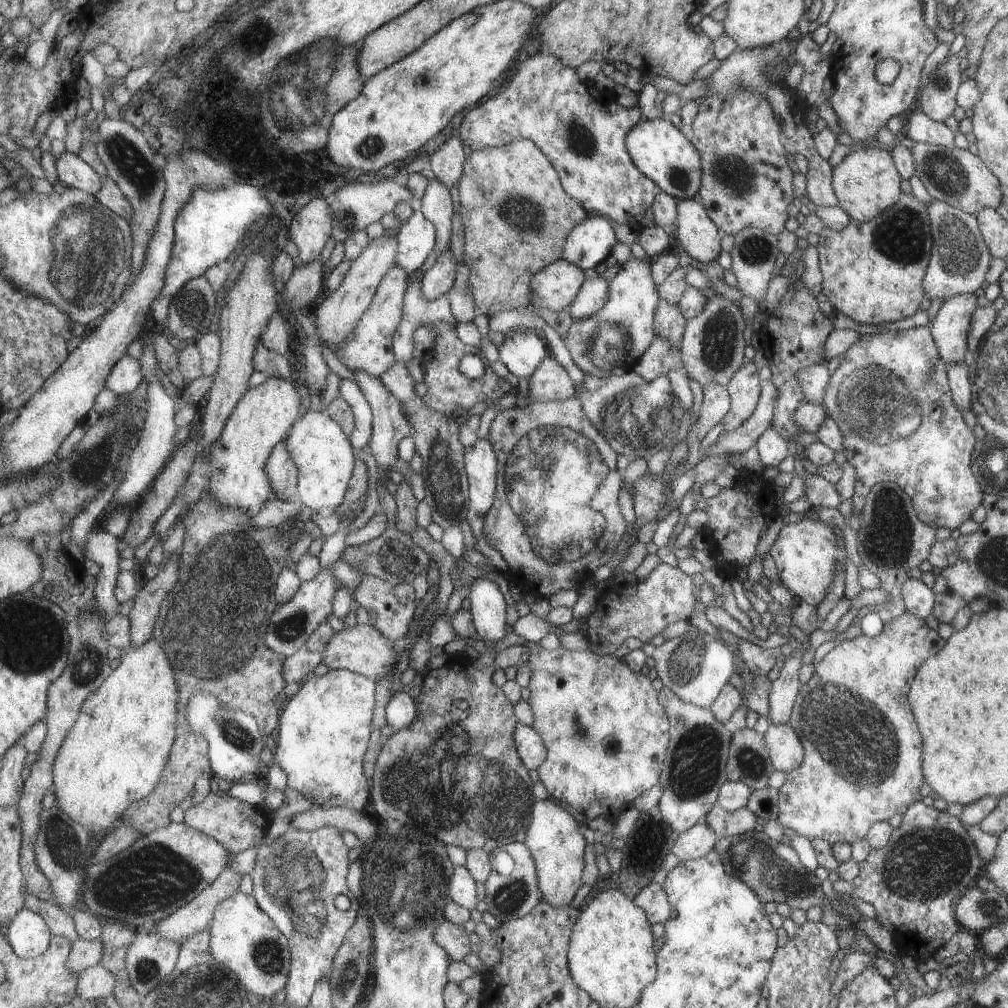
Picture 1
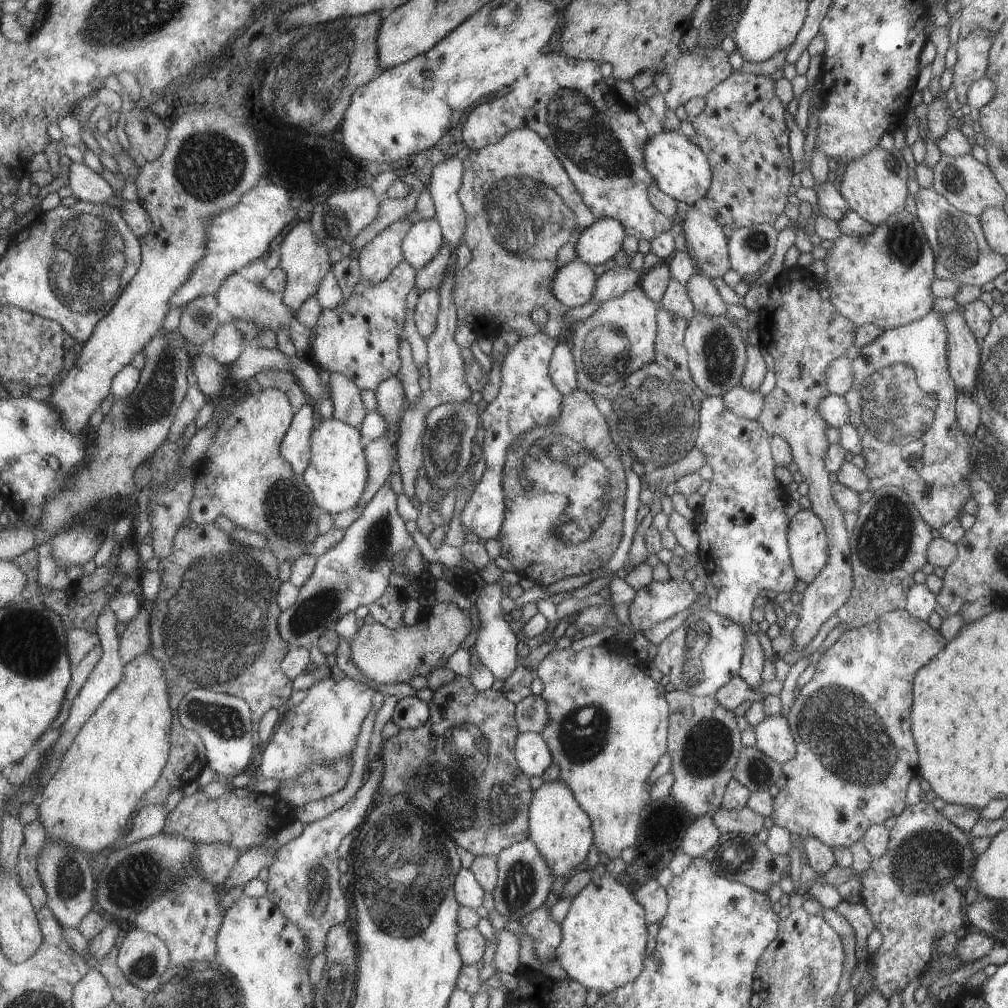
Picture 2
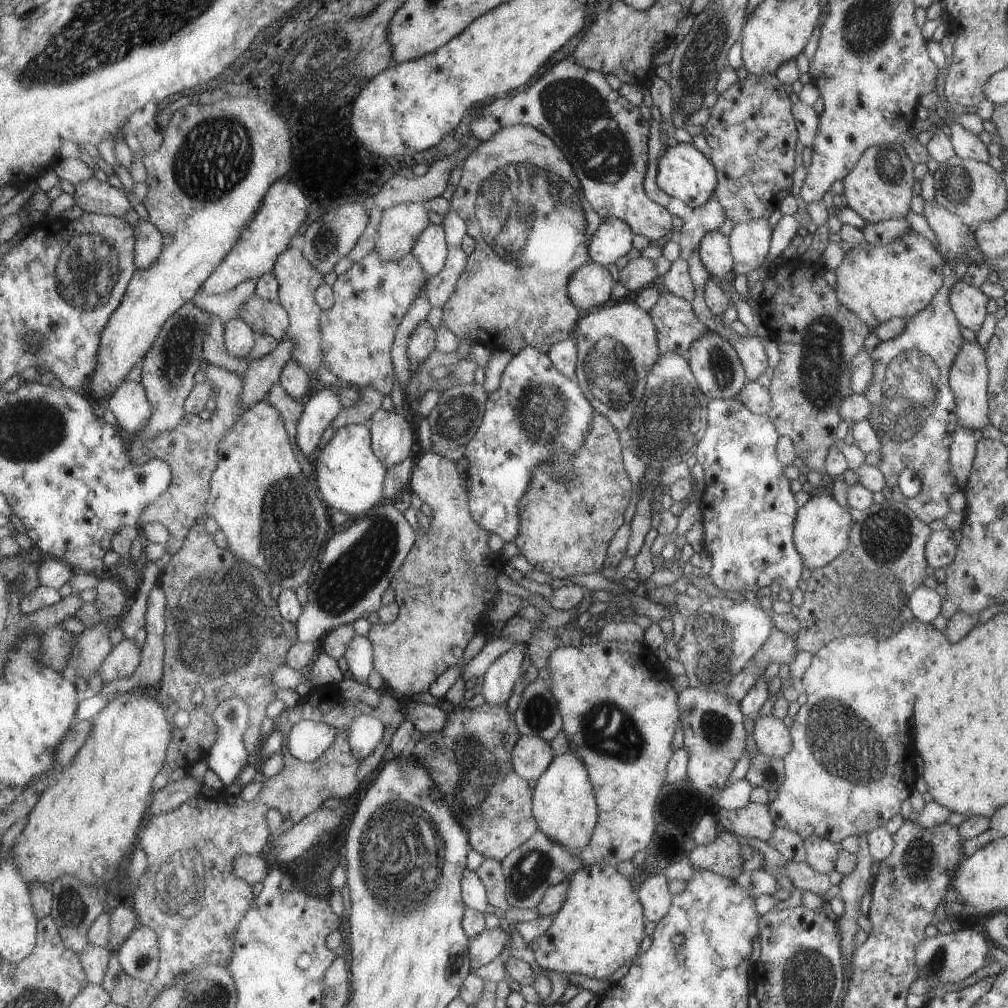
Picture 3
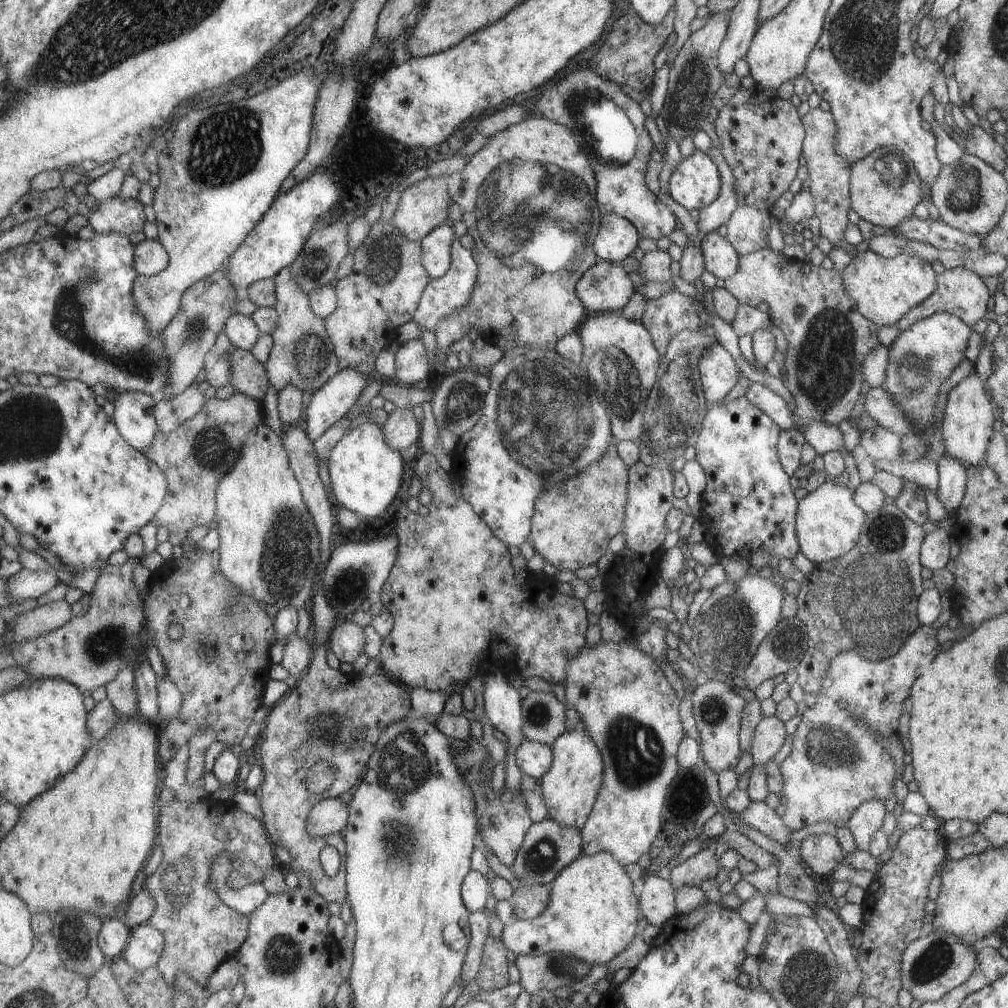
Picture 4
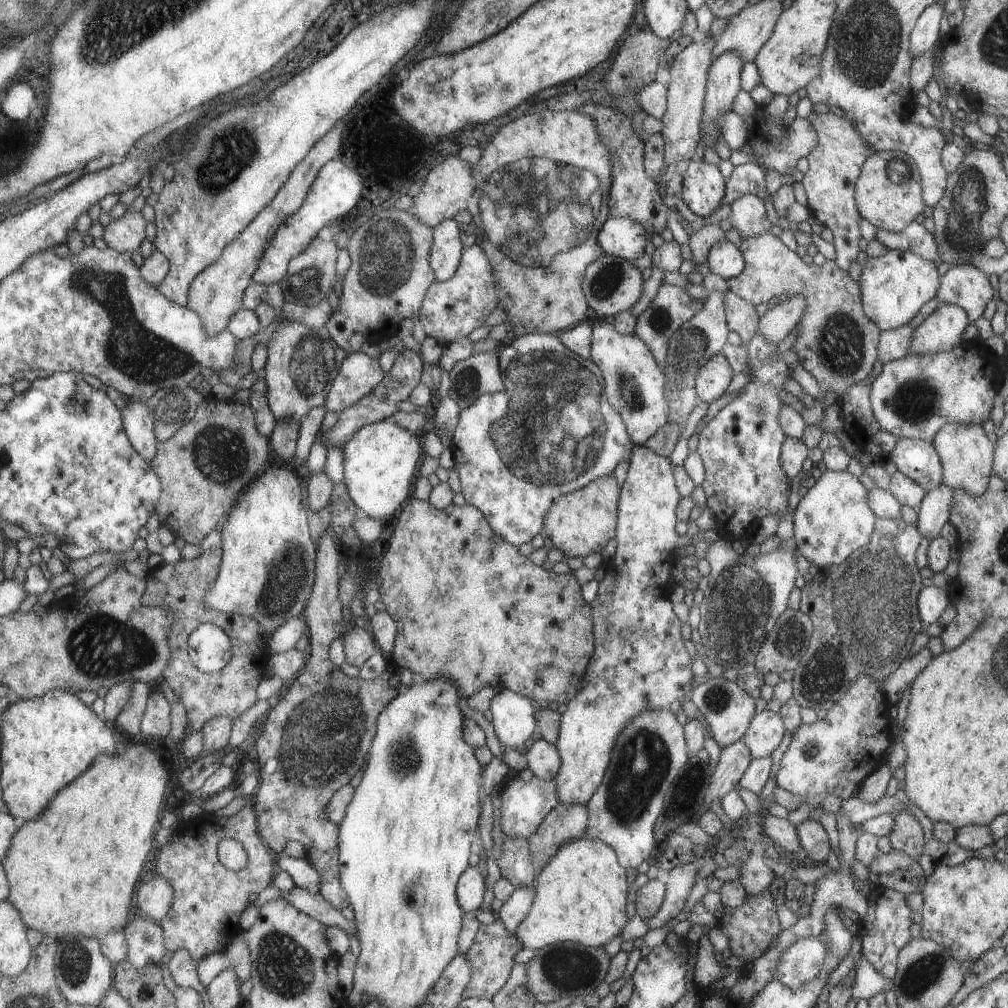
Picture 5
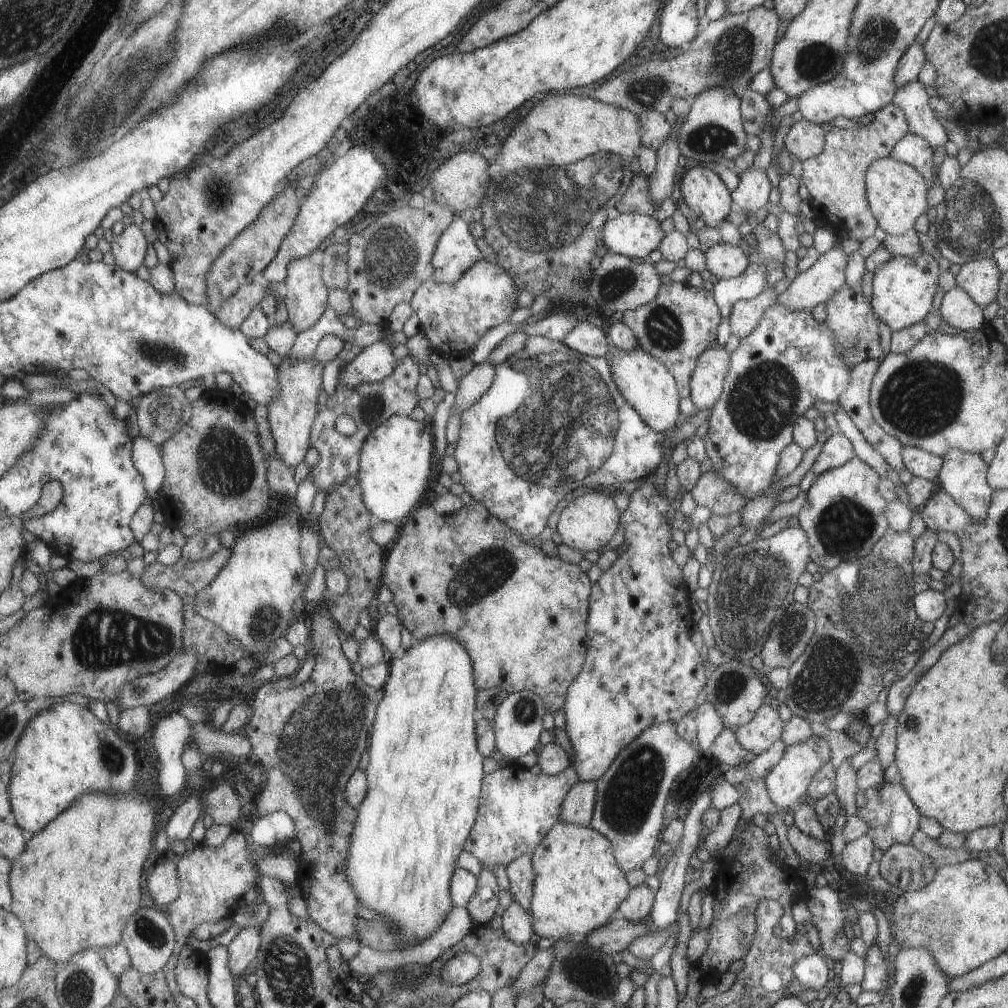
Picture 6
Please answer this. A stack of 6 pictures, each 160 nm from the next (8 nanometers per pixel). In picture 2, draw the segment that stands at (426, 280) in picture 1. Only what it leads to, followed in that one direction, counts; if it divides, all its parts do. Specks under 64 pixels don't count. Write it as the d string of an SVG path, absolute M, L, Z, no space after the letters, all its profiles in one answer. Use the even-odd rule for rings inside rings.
M431 289L422 292L413 298L416 303L414 320L425 342L428 342L431 334L437 328L437 314L439 314L439 289Z

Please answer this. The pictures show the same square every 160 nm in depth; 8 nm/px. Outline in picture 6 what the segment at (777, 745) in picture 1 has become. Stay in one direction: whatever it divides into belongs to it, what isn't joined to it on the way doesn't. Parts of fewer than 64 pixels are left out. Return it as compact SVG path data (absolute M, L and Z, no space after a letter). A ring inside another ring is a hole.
M766 702L757 709L751 721L734 728L733 731L737 742L747 752L758 755L779 739L781 728L784 728L784 724L781 724L779 714Z

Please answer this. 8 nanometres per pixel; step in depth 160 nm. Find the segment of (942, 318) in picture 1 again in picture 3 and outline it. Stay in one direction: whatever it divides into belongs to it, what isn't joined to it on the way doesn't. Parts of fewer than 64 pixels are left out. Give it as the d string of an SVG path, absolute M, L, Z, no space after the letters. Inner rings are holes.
M963 340L955 361L952 362L951 370L948 374L948 383L955 395L957 426L961 425L963 428L968 428L979 436L979 433L987 424L990 424L991 420L989 418L987 391L987 355L979 347L977 341Z

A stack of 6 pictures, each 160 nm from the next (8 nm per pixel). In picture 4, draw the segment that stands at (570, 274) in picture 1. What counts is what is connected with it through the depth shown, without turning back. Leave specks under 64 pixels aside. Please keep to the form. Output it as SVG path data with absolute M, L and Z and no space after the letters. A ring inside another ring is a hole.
M601 258L576 285L576 293L588 310L601 313L620 311L634 292L621 265Z

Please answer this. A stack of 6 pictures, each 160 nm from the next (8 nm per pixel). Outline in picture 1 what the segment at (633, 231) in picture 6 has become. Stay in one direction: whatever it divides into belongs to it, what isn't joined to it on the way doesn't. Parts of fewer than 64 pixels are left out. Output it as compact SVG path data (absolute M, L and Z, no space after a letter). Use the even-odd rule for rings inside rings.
M588 216L569 233L563 258L583 270L600 268L617 242L615 228L605 218Z

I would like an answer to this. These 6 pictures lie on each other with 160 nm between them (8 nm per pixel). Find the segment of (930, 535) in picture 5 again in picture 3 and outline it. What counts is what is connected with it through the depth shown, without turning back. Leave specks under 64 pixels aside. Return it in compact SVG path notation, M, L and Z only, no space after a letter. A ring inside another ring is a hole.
M961 425L952 434L950 461L953 476L957 478L958 486L963 488L968 477L972 460L976 451L978 435Z

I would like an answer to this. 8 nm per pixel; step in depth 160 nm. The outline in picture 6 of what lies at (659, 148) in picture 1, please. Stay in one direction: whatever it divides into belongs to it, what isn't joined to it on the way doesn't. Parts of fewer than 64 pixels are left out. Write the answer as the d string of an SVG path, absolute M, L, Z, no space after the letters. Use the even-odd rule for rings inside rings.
M697 164L687 165L680 181L680 193L692 215L710 227L724 220L732 199L719 176L708 166Z

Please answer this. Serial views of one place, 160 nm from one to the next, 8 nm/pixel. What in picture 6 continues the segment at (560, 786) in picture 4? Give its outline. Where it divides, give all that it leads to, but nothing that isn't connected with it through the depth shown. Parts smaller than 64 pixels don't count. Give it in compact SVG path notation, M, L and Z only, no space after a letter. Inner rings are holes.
M649 476L627 486L628 503L621 511L620 528L628 547L626 551L620 552L616 561L592 585L588 618L591 648L582 673L569 687L564 706L565 730L572 742L572 766L576 768L580 782L598 781L609 770L621 749L645 729L665 721L675 723L690 712L691 708L695 708L697 692L705 684L701 658L687 636L691 624L689 608L695 604L687 598L685 588L683 606L681 568L670 555L672 524L667 523L665 517L669 500L664 491L657 492L657 487Z

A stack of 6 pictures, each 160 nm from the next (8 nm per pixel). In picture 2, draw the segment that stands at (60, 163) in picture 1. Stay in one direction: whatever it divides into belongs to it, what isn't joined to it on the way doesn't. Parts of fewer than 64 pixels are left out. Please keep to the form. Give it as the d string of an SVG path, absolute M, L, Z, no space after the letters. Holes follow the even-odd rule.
M71 163L68 170L69 186L78 201L91 203L107 202L113 196L114 188L101 173L91 170L87 164Z

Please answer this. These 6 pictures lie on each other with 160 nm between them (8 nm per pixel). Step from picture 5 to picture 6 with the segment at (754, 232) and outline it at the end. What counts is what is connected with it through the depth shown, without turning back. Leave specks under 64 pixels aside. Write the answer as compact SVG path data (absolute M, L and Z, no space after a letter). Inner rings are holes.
M747 170L738 176L738 183L732 192L732 199L747 215L759 208L765 208L767 196L772 191L765 177L765 171Z

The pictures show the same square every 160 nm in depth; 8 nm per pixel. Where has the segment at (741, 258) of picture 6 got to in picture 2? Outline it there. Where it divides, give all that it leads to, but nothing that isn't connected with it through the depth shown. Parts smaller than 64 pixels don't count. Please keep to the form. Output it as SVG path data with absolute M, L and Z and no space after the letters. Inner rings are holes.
M691 206L682 221L682 231L686 246L694 251L699 273L709 279L721 279L731 266L728 241L719 223Z

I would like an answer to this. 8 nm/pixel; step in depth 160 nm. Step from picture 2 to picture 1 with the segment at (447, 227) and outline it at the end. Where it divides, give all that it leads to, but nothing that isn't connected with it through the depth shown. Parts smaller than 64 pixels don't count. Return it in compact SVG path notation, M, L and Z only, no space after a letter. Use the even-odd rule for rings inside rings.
M460 136L451 137L430 156L429 168L435 178L444 182L449 188L456 185L464 173L465 148Z

